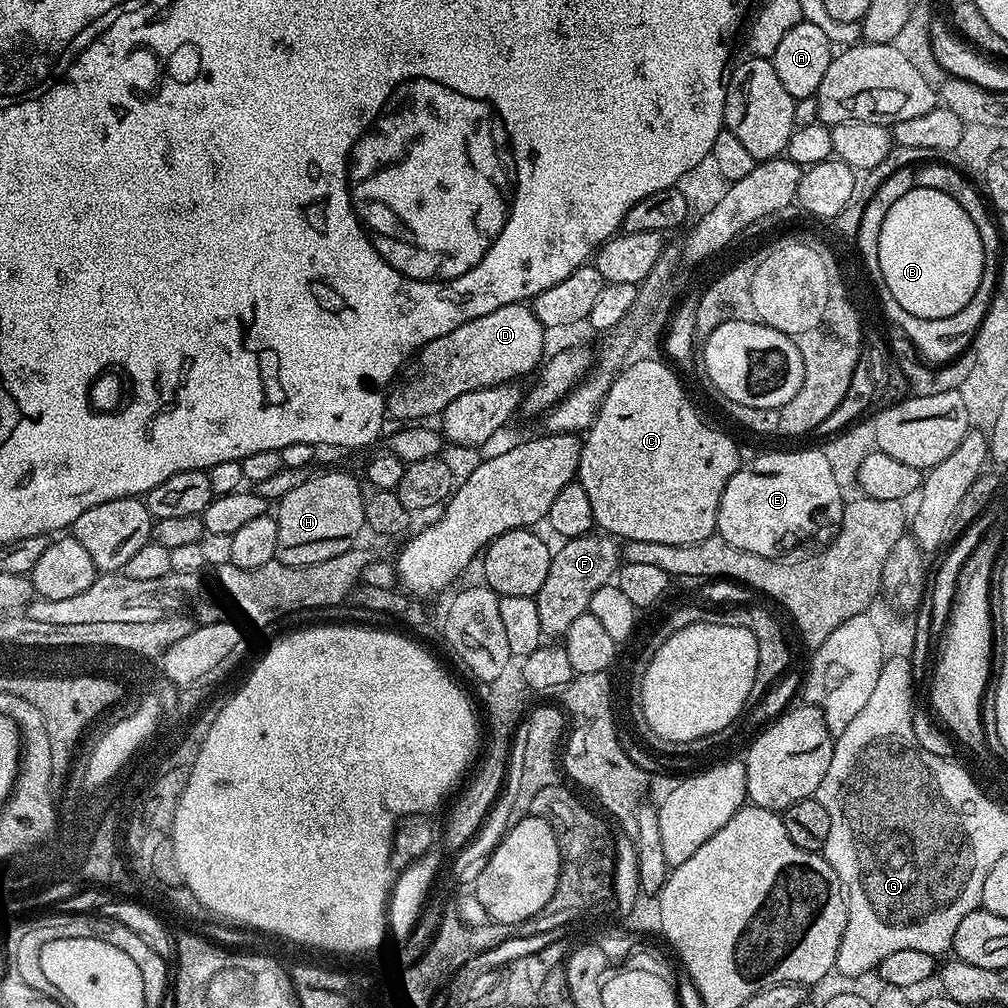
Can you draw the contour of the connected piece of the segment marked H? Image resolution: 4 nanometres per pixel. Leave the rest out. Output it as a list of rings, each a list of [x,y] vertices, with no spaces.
[[[348,472],[315,473],[302,486],[294,486],[274,509],[278,526],[276,559],[287,567],[306,567],[357,547],[356,539],[366,528],[364,494],[365,489]]]

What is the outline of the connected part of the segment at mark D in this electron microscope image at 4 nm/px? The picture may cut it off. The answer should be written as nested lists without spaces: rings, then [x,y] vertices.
[[[524,302],[507,304],[488,315],[483,315],[482,318],[463,323],[450,334],[436,338],[434,342],[425,344],[420,349],[409,367],[410,372],[391,385],[385,399],[387,415],[401,422],[428,420],[432,415],[432,417],[438,416],[461,394],[521,379],[520,376],[532,370],[534,372],[539,367],[544,356],[544,353],[542,354],[544,335],[546,335],[544,324],[540,323],[537,316],[533,314],[531,305]]]

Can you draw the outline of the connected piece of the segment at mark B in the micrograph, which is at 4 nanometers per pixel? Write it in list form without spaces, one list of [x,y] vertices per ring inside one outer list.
[[[911,187],[894,206],[890,206],[889,213],[882,222],[882,231],[884,240],[880,240],[880,264],[884,264],[884,276],[888,276],[888,284],[892,284],[892,292],[896,292],[896,300],[900,300],[904,308],[912,308],[912,312],[920,312],[920,316],[948,316],[948,312],[956,312],[956,308],[960,308],[960,304],[964,304],[964,300],[972,296],[972,288],[976,288],[976,280],[980,280],[980,252],[984,249],[984,243],[978,226],[970,222],[970,214],[966,214],[966,210],[962,210],[962,206],[954,202],[954,198],[950,198],[950,194],[946,194],[944,189]]]

